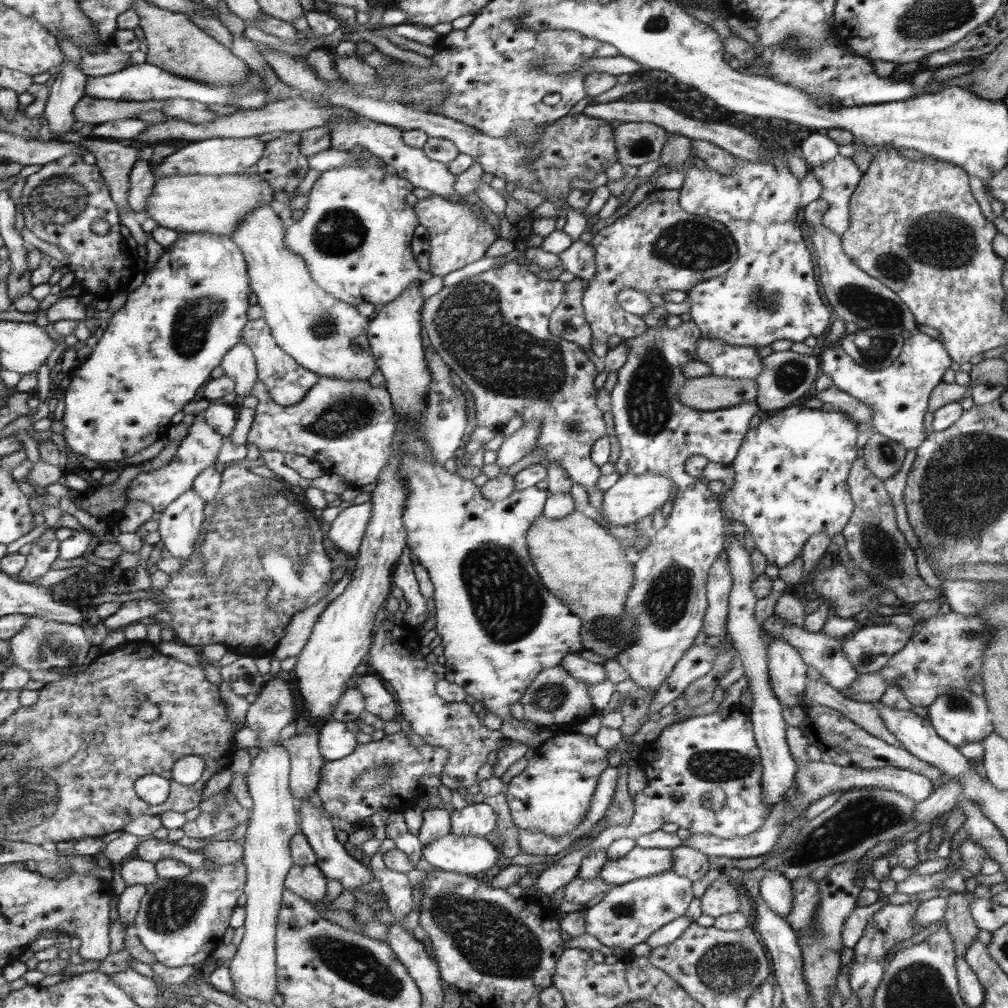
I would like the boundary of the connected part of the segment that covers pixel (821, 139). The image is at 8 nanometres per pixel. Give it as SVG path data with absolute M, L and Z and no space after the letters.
M816 131L800 142L798 152L801 157L806 159L808 166L813 168L826 164L837 156L839 154L838 147L838 144L825 131Z

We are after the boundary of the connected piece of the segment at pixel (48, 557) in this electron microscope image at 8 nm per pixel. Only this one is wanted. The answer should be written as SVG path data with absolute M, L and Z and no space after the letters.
M52 527L46 529L32 544L32 549L27 556L25 567L20 571L19 581L28 584L33 580L44 576L52 562L59 557L59 540L56 539Z

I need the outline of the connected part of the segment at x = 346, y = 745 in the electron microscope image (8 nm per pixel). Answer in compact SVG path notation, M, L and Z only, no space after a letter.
M335 718L326 721L319 730L319 749L326 761L341 760L359 746L355 733L348 731L344 722Z

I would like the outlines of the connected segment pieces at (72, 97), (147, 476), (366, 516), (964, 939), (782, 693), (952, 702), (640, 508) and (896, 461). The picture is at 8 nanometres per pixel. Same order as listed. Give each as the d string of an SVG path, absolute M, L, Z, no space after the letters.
M65 36L58 38L58 42L67 60L60 65L60 73L55 74L43 111L52 139L72 130L74 122L77 121L73 110L85 95L88 79L77 67L77 60L84 52Z
M200 413L194 418L188 435L180 443L173 460L164 468L143 472L129 484L126 491L126 506L132 500L141 500L152 505L154 511L162 512L171 506L179 496L194 487L195 479L209 466L217 465L218 453L222 448L223 436L218 434L212 426L208 426L205 416Z
M370 501L354 504L344 508L334 521L330 523L328 540L345 554L358 554L362 546L363 536L366 534L368 521L371 519Z
M952 891L946 900L948 909L944 915L947 931L951 933L955 943L955 956L965 958L968 947L977 940L979 928L972 918L969 900L960 892Z
M784 639L768 640L769 684L782 707L798 707L804 700L806 664Z
M954 689L941 695L928 707L927 718L948 744L958 748L969 742L981 743L993 733L993 715L989 712L984 696L975 696L970 689Z
M646 473L620 475L619 479L606 490L603 498L603 515L613 525L636 525L644 516L650 516L660 506L666 506L666 500L672 498L673 480L664 475Z
M873 430L872 435L863 446L863 449L866 466L878 478L886 480L902 470L902 464L904 464L904 457L906 456L907 450L898 441L887 439L883 434Z

